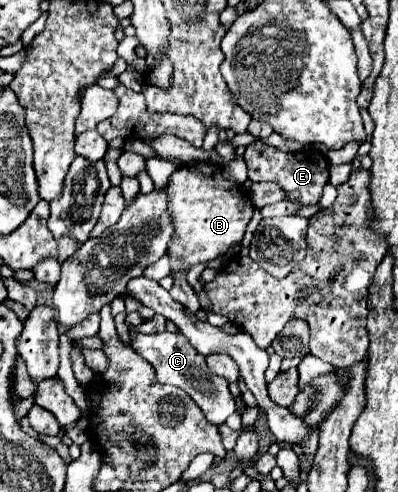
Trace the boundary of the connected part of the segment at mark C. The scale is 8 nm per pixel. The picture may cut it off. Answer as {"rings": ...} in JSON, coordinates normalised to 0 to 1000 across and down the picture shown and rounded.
{"rings":[[[324,673],[324,701],[329,709],[354,722],[364,734],[379,738],[379,746],[389,750],[389,766],[405,778],[425,778],[440,783],[450,791],[460,791],[480,811],[490,811],[490,819],[500,823],[500,831],[510,835],[510,843],[535,860],[535,864],[560,864],[565,852],[590,839],[590,811],[570,791],[570,774],[545,766],[540,758],[525,754],[515,726],[475,697],[475,689],[460,677],[344,677],[344,673]]]}

